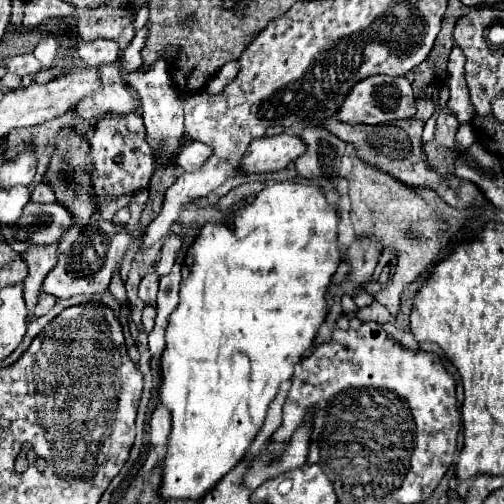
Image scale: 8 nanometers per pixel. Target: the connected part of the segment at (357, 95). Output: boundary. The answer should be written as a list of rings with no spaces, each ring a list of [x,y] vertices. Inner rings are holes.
[[[371,76],[369,80],[361,80],[353,92],[345,98],[345,104],[341,106],[341,112],[337,112],[337,120],[349,122],[349,124],[387,124],[391,120],[403,120],[413,118],[417,114],[415,94],[411,88],[411,82],[401,76]]]

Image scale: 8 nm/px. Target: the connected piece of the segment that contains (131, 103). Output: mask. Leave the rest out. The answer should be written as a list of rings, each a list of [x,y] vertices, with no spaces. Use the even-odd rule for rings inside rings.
[[[103,64],[97,68],[101,88],[77,102],[75,114],[87,122],[99,120],[103,114],[125,114],[141,104],[137,94],[123,86],[119,64]]]

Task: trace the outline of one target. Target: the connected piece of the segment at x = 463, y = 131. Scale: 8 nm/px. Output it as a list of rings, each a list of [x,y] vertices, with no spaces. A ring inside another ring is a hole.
[[[461,124],[457,130],[457,144],[459,148],[469,148],[475,142],[475,132],[469,124]]]

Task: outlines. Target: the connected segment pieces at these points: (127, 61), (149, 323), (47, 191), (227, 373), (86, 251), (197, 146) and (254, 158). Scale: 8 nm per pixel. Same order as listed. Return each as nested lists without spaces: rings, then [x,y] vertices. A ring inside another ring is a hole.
[[[143,26],[141,30],[137,30],[135,38],[131,40],[131,44],[129,44],[129,46],[125,48],[125,52],[121,54],[121,70],[123,70],[125,74],[137,70],[137,68],[143,64],[143,60],[141,60],[141,50],[145,48],[147,36],[149,36],[147,26]]]
[[[151,304],[151,306],[145,306],[143,310],[143,330],[145,332],[151,332],[153,326],[155,326],[155,316],[157,316],[157,306]]]
[[[37,184],[31,192],[30,200],[40,204],[51,204],[55,200],[55,196],[53,196],[53,190],[47,184]]]
[[[275,182],[261,190],[253,204],[235,210],[229,220],[213,220],[207,222],[195,242],[187,248],[187,256],[181,264],[181,290],[179,290],[179,306],[169,316],[169,326],[165,334],[165,350],[161,356],[161,374],[163,374],[163,386],[161,386],[161,404],[169,408],[173,416],[173,428],[169,436],[169,450],[163,460],[163,482],[161,482],[161,498],[181,498],[181,500],[197,500],[203,498],[219,480],[225,476],[249,450],[251,442],[255,440],[257,432],[263,426],[267,408],[271,400],[275,398],[281,382],[289,380],[295,372],[295,364],[301,362],[305,350],[311,348],[315,342],[317,330],[323,324],[329,306],[327,306],[327,288],[331,284],[331,278],[337,270],[337,266],[343,262],[341,248],[337,242],[337,208],[327,202],[325,194],[319,190],[317,184],[311,182]]]
[[[91,220],[81,232],[81,236],[73,242],[71,250],[59,256],[41,290],[55,298],[71,298],[75,294],[103,294],[109,288],[113,270],[121,266],[121,258],[131,242],[133,238],[127,234],[125,226],[105,220]]]
[[[189,142],[185,144],[179,154],[175,156],[177,166],[181,166],[185,172],[195,172],[207,158],[209,158],[211,148],[201,142]]]
[[[263,136],[261,140],[253,140],[253,144],[249,144],[245,156],[241,158],[239,170],[243,174],[277,172],[283,170],[289,162],[297,160],[301,152],[305,152],[305,144],[297,136]]]

